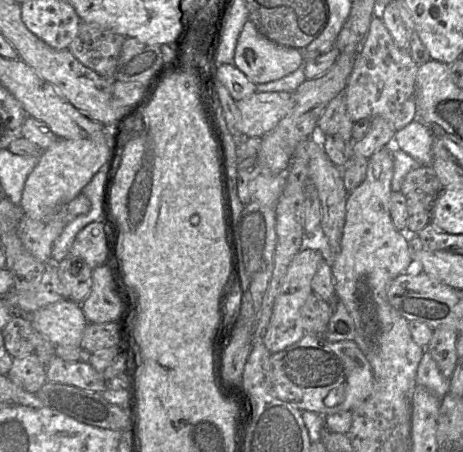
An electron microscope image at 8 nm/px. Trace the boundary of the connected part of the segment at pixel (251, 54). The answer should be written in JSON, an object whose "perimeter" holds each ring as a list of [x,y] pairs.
{"perimeter":[[[249,19],[238,37],[234,53],[234,65],[254,84],[275,81],[298,69],[302,56],[297,48],[276,44],[264,37]]]}

